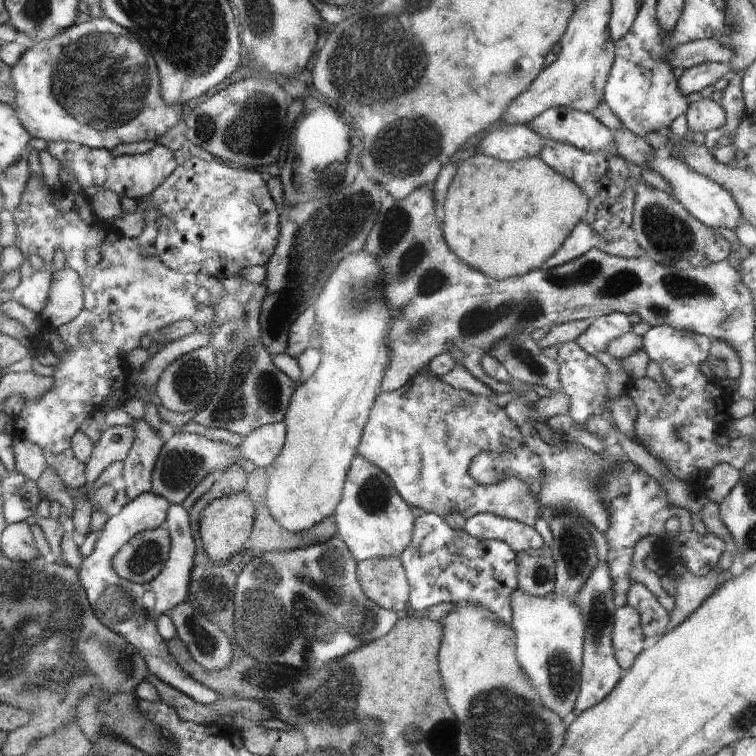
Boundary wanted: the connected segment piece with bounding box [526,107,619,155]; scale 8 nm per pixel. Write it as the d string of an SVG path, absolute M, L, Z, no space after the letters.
M552 107L533 119L526 126L534 129L546 142L558 141L568 143L580 150L597 153L605 151L618 155L615 136L607 126L604 126L592 113L583 113L566 107Z

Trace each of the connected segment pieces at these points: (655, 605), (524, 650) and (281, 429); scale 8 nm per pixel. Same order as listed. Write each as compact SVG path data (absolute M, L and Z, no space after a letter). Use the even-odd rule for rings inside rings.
M633 581L627 590L627 604L638 614L644 637L660 636L668 632L669 612L642 583Z
M516 590L511 594L516 658L536 687L543 705L564 718L573 712L579 693L582 653L585 641L585 616L565 594L537 597Z
M268 423L243 437L239 454L256 467L267 466L275 460L285 441L285 424Z

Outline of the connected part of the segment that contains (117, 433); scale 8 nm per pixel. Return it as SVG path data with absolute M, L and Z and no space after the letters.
M115 425L107 426L100 435L87 465L89 483L103 476L105 470L112 462L124 461L133 445L135 430L133 426Z

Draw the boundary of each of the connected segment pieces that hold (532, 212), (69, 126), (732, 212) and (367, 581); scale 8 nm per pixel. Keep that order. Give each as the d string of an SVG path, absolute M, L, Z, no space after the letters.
M477 152L457 164L457 173L439 209L443 237L449 249L470 268L504 280L544 267L546 260L564 244L572 229L581 222L587 208L583 190L573 180L550 168L542 159L527 158L508 162Z
M108 17L90 19L49 41L33 43L11 66L16 91L15 113L31 135L48 142L64 141L115 152L120 144L152 141L172 128L184 114L183 105L167 105L160 96L159 70L152 54L130 34L130 30Z
M659 151L653 152L653 158L648 167L652 167L670 182L675 190L675 194L672 196L704 226L712 227L715 230L727 228L733 231L739 227L740 219L743 218L741 210L735 203L732 194L717 182L694 172L689 166L680 161L678 157Z
M399 557L357 561L364 594L378 606L403 615L409 607L409 582Z

